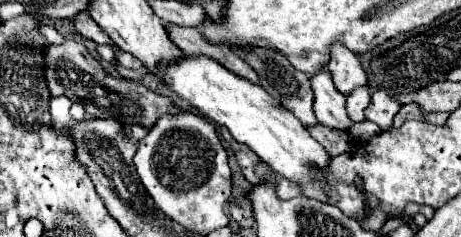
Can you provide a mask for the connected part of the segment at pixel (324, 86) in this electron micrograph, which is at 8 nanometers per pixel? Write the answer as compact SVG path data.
M323 66L317 74L311 74L311 90L315 94L315 116L329 128L347 130L351 120L345 112L345 96L333 86L333 78Z

